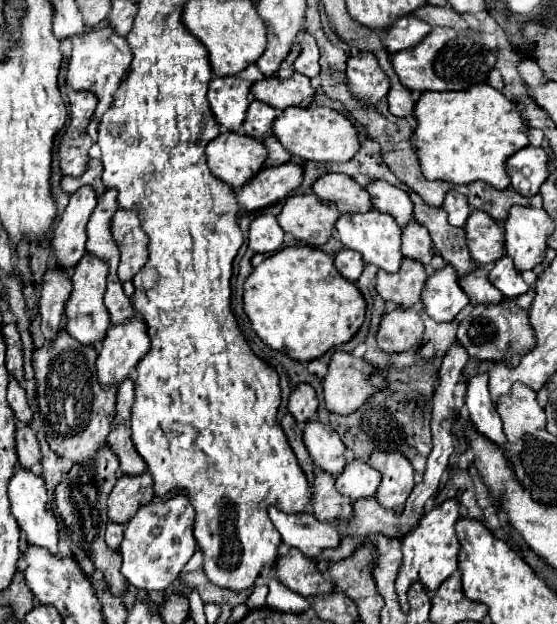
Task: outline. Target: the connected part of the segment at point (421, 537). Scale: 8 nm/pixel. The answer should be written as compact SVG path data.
M448 499L442 505L426 511L424 517L420 519L420 523L400 539L402 563L400 563L398 577L396 577L396 591L400 595L400 603L406 603L406 591L414 583L422 583L424 589L434 593L440 587L440 583L456 571L456 567L458 567L456 557L458 557L460 545L458 545L456 533L454 533L454 523L458 521L458 517L460 517L458 503L454 499Z

